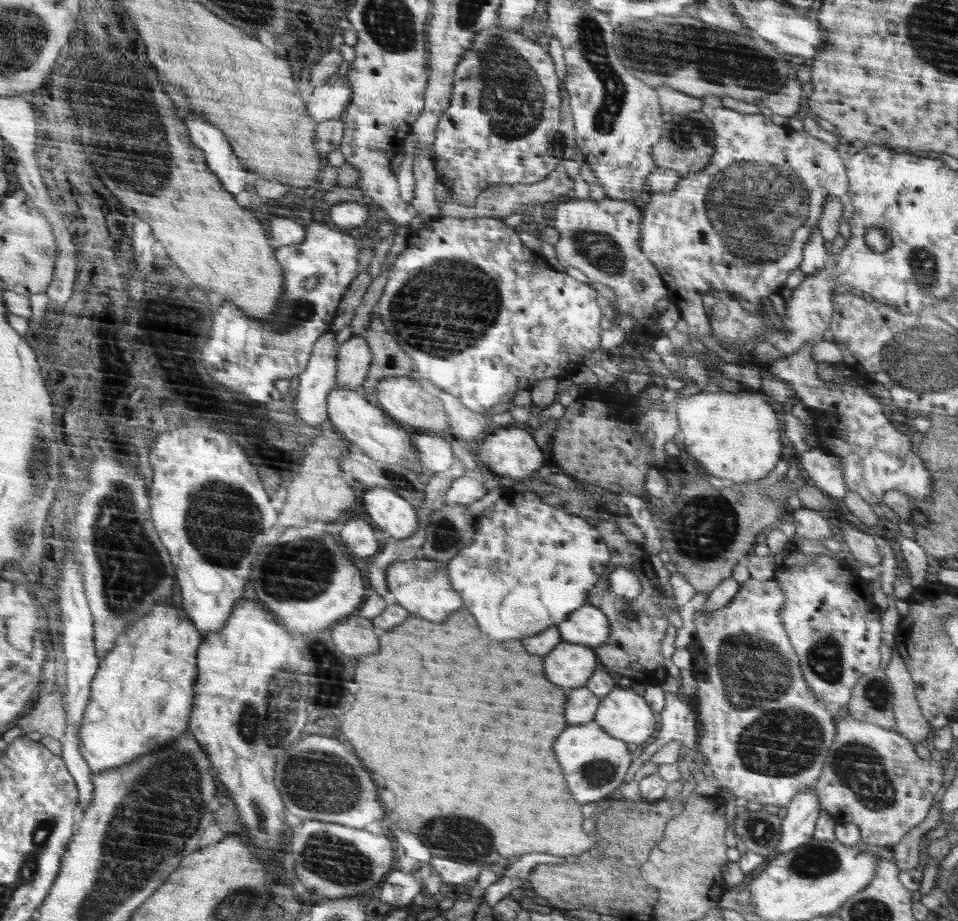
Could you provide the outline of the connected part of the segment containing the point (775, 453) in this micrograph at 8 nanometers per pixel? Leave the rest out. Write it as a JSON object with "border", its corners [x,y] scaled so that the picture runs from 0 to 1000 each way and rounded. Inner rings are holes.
{"border":[[[720,425],[708,436],[708,463],[712,468],[714,485],[744,518],[759,519],[768,526],[779,528],[782,522],[791,522],[802,517],[811,506],[816,493],[814,480],[814,458],[810,445],[797,434],[795,426],[739,426]]]}

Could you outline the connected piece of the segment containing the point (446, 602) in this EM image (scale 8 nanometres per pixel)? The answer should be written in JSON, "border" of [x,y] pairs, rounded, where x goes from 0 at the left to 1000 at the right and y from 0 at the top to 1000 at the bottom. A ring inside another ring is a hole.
{"border":[[[430,607],[409,611],[403,621],[403,634],[409,654],[426,662],[430,669],[441,669],[451,675],[463,675],[474,662],[484,658],[480,645],[468,629],[468,616],[453,607]]]}

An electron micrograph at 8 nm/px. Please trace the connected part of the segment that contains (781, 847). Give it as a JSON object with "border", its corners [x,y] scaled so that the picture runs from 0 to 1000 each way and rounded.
{"border":[[[851,856],[835,860],[823,873],[820,886],[816,889],[816,908],[812,913],[811,927],[818,927],[846,914],[856,885],[857,875]]]}

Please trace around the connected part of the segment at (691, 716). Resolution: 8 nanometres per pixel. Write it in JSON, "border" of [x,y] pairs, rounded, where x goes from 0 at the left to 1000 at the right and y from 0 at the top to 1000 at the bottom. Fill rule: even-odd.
{"border":[[[694,751],[694,765],[689,774],[689,793],[686,793],[683,799],[683,806],[677,810],[671,810],[668,812],[664,825],[660,828],[660,834],[658,834],[658,840],[656,840],[656,847],[651,847],[651,851],[658,849],[663,845],[663,839],[672,831],[676,828],[676,825],[681,820],[695,807],[701,805],[710,805],[712,809],[727,814],[728,807],[728,775],[721,770],[718,763],[714,763],[706,752]]]}

